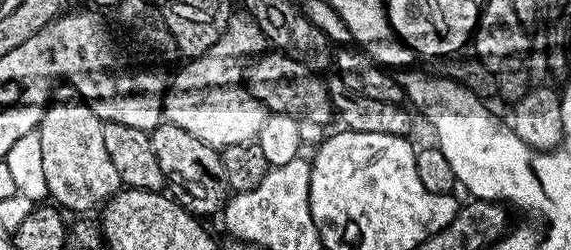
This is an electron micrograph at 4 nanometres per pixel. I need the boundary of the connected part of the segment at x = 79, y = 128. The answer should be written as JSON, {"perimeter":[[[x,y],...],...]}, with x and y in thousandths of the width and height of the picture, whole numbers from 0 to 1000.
{"perimeter":[[[126,396],[88,412],[72,476],[75,700],[82,708],[82,760],[95,820],[142,848],[135,856],[156,856],[161,832],[175,836],[203,768],[214,764],[215,740],[180,568],[180,484],[154,416]]]}

